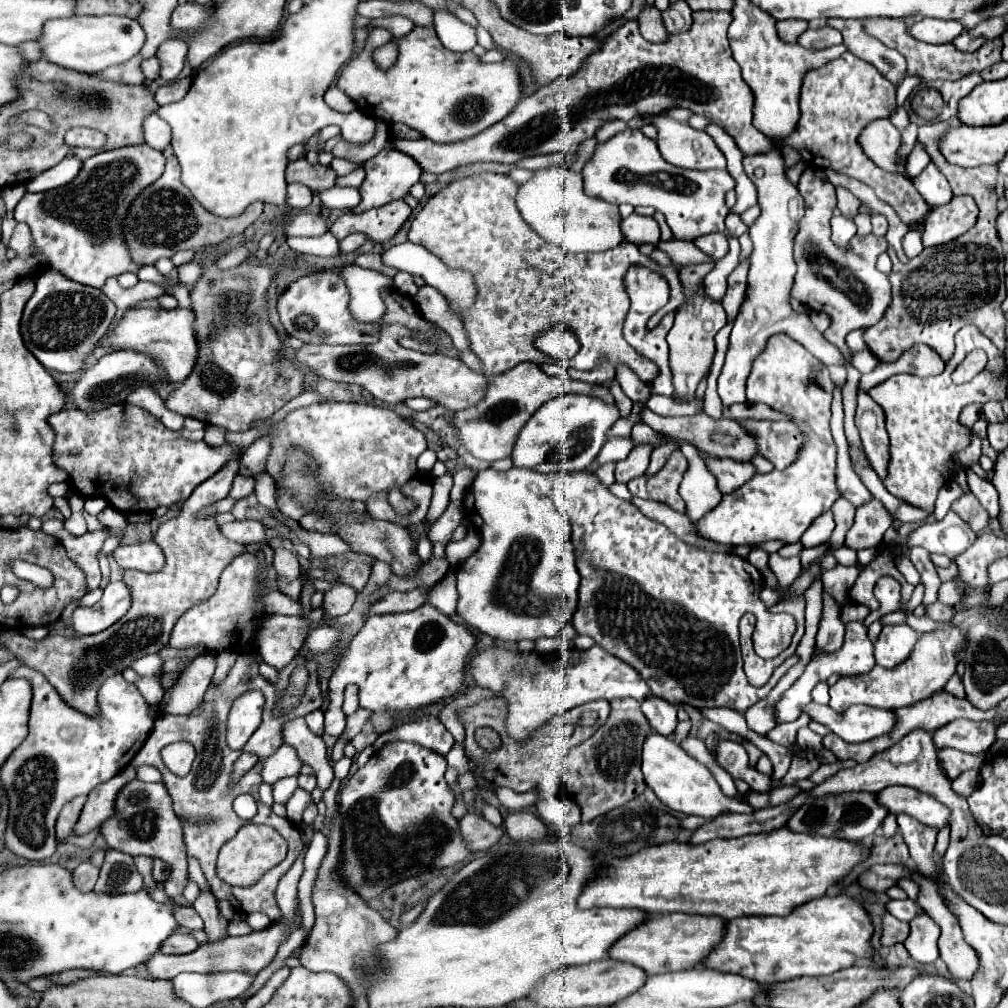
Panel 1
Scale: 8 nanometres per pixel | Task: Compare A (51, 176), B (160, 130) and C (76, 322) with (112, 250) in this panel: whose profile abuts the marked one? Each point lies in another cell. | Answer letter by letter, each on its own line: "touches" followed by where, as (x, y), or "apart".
A: touches (57, 187)
B: touches (152, 147)
C: touches (73, 279)

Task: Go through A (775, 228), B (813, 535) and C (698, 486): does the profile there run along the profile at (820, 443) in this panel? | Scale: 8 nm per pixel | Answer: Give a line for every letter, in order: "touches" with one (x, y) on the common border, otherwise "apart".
A: touches (764, 350)
B: touches (812, 522)
C: touches (711, 509)

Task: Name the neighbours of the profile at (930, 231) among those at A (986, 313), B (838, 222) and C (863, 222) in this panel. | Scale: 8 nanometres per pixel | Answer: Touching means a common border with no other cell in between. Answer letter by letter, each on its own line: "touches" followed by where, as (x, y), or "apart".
A: touches (965, 231)
B: apart
C: apart

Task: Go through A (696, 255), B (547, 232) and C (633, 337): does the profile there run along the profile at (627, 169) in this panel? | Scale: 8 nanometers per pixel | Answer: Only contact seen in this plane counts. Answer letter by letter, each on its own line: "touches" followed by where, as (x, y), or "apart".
A: touches (682, 239)
B: touches (594, 196)
C: apart

